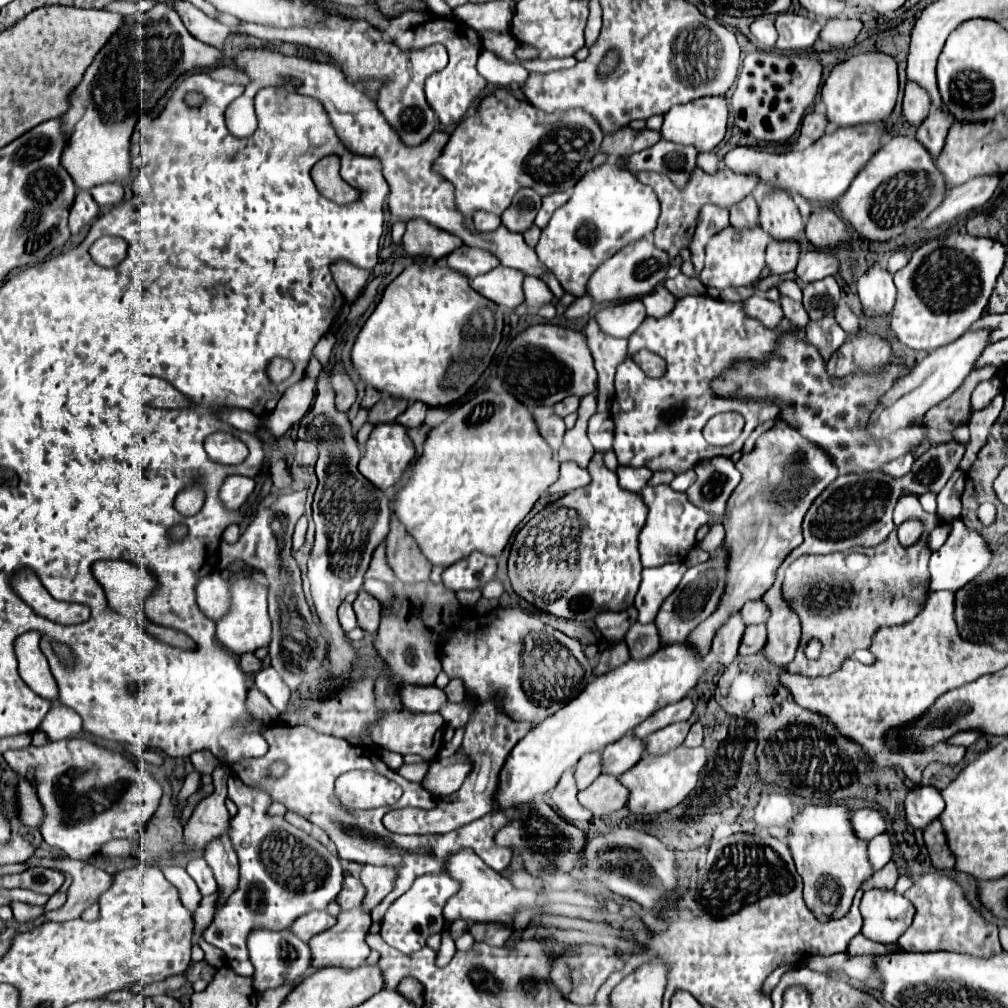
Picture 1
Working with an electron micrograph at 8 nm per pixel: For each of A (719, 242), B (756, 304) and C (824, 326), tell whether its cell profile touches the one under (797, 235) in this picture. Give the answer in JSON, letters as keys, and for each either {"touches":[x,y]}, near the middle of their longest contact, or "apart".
{"A":{"touches":[765,231]},"B":"apart","C":"apart"}

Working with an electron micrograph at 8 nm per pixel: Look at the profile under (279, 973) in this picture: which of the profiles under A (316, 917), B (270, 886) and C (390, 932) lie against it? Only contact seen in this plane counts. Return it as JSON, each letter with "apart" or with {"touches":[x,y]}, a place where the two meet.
{"A":{"touches":[297,936]},"B":{"touches":[246,942]},"C":"apart"}

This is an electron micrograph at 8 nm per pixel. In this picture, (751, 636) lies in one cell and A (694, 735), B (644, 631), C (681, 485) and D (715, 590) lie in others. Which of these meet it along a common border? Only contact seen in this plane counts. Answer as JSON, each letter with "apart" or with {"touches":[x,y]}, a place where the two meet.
{"A":"apart","B":"apart","C":"apart","D":"apart"}

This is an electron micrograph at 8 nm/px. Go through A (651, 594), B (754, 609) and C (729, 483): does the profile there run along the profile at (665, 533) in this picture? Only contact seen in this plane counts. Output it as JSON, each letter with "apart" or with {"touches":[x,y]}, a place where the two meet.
{"A":{"touches":[663,564]},"B":"apart","C":{"touches":[700,507]}}

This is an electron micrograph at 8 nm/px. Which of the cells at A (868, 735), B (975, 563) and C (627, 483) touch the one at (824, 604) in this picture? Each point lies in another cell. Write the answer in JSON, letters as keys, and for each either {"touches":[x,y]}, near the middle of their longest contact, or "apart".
{"A":{"touches":[900,625]},"B":{"touches":[928,561]},"C":"apart"}

